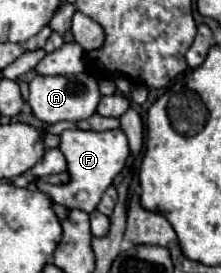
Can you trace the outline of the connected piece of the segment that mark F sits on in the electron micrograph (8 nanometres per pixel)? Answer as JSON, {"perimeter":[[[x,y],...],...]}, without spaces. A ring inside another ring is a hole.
{"perimeter":[[[65,130],[61,132],[61,144],[59,150],[63,152],[65,160],[67,160],[67,174],[69,174],[69,182],[61,184],[61,186],[53,186],[53,184],[43,184],[39,182],[39,190],[45,192],[53,202],[65,206],[65,208],[79,208],[87,214],[91,214],[105,188],[109,188],[115,180],[117,174],[121,174],[121,170],[125,168],[127,156],[129,156],[129,144],[127,144],[127,136],[123,134],[123,130],[107,130],[107,132],[87,132],[87,130]],[[79,190],[85,190],[89,196],[83,202],[77,202],[75,194]]]}

